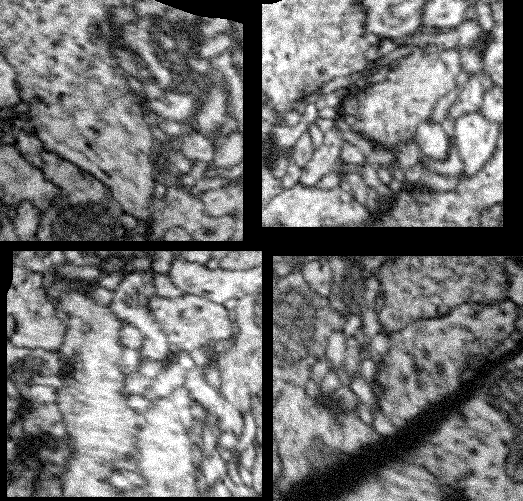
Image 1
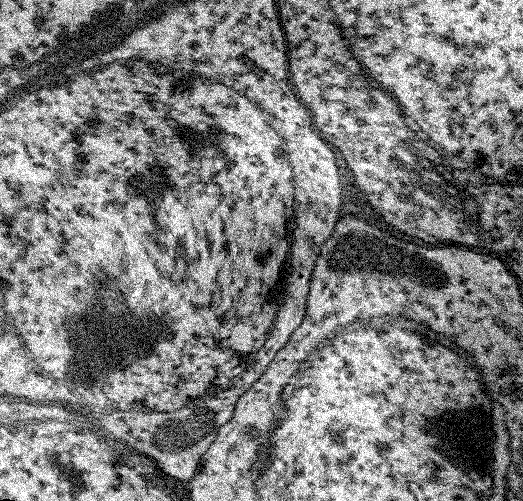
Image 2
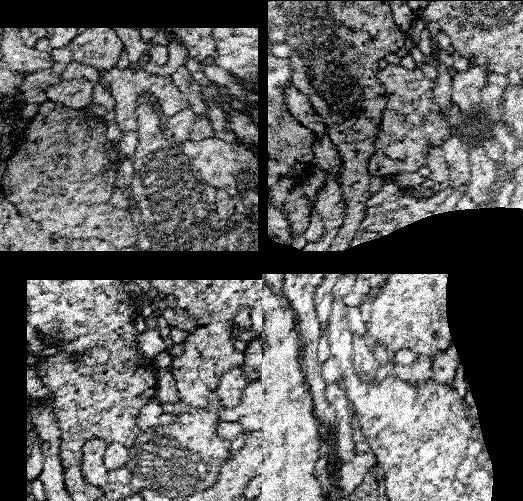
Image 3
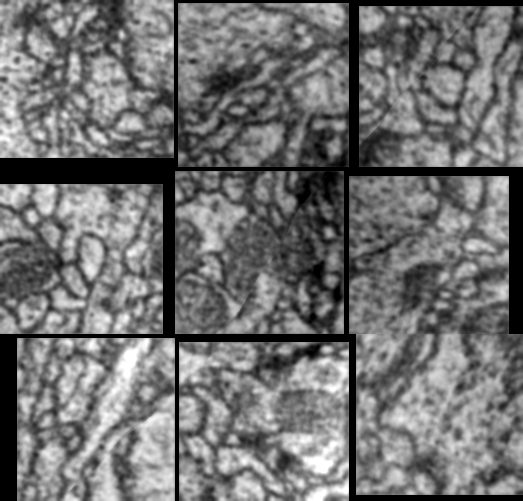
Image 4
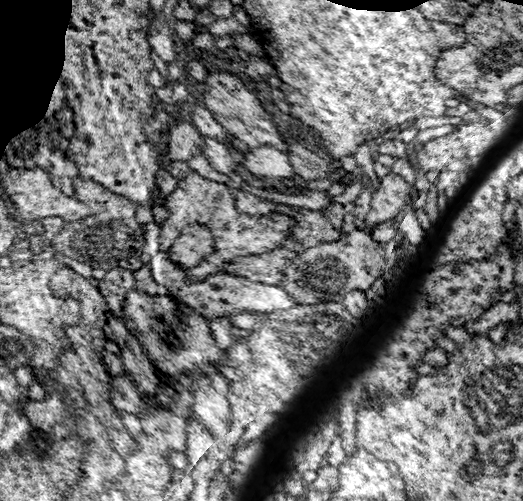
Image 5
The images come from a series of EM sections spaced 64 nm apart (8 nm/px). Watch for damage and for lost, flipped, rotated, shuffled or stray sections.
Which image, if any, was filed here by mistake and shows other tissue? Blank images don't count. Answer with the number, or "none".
2

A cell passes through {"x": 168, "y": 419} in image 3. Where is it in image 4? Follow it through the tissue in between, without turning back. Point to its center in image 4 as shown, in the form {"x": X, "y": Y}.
{"x": 52, "y": 234}

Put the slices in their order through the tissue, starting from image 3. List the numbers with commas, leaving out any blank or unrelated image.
3, 4, 5, 1

